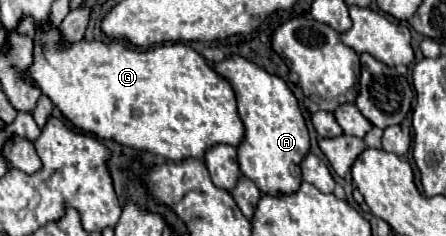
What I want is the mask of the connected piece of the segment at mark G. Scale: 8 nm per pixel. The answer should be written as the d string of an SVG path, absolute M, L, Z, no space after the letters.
M22 18L20 34L34 38L34 64L26 76L34 78L40 90L60 108L60 112L80 130L92 132L102 140L116 140L124 146L148 150L172 162L188 158L202 160L216 144L238 146L244 140L244 124L236 110L236 96L232 84L218 76L214 68L188 44L162 44L148 50L130 50L122 42L86 42L80 40L68 50L58 46L58 30L36 30L32 18Z

